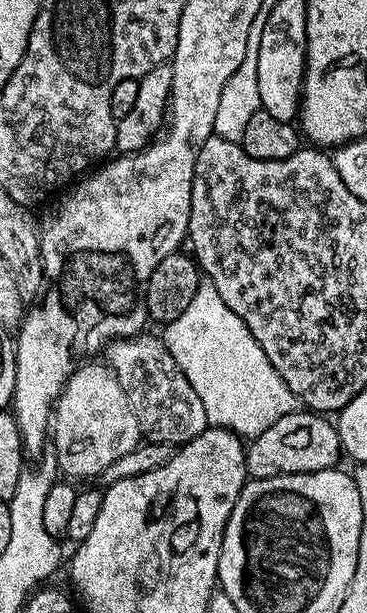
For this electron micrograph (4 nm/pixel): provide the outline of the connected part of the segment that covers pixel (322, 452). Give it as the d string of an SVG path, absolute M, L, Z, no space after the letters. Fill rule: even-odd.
M299 410L296 412L290 412L284 418L280 418L280 422L272 422L272 426L268 426L268 430L264 430L264 434L260 434L259 436L253 437L249 441L247 450L246 450L246 474L247 477L263 480L264 478L272 478L273 476L283 476L286 472L319 472L320 470L324 470L325 468L335 467L339 462L338 459L343 459L344 453L342 450L342 442L338 437L338 429L335 427L333 423L330 424L325 415L319 414L313 410Z

